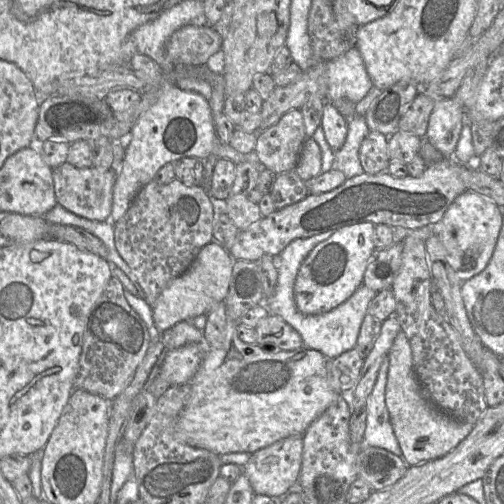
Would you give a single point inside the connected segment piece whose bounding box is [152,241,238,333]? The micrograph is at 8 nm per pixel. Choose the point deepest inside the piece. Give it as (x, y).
(205, 283)

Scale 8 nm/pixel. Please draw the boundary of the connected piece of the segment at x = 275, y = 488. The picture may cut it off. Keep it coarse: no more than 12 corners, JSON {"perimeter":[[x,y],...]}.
{"perimeter":[[303,434],[251,454],[255,495],[280,499],[298,481]]}

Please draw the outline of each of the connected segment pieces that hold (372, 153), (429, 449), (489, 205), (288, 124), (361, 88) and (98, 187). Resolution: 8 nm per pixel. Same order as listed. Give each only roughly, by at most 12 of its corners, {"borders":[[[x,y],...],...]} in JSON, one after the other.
{"borders":[[[369,131],[359,149],[364,173],[376,175],[390,163],[388,138]],[[399,331],[385,403],[408,466],[441,458],[473,425],[424,395]],[[460,194],[437,223],[463,283],[488,265],[502,208]],[[299,109],[257,134],[254,153],[277,175],[295,169],[307,138]],[[355,47],[327,62],[326,101],[356,104],[373,86]],[[53,169],[57,204],[110,221],[112,169]]]}

